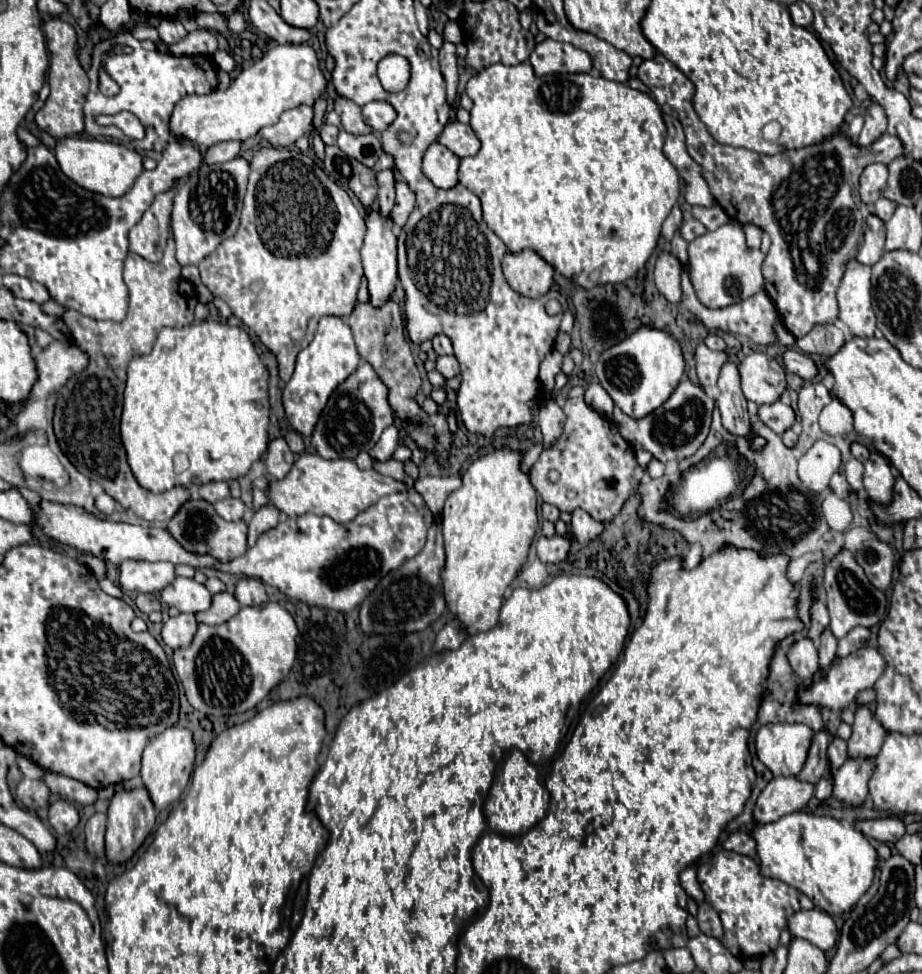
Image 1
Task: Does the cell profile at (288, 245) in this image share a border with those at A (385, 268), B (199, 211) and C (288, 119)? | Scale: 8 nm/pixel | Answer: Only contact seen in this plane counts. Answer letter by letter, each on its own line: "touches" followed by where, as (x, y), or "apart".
A: touches (363, 243)
B: touches (239, 217)
C: touches (278, 146)

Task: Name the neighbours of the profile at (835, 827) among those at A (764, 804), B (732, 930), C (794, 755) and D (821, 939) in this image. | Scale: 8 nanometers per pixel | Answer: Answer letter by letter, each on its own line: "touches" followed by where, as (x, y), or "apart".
A: touches (779, 818)
B: touches (775, 877)
C: apart
D: touches (824, 910)

